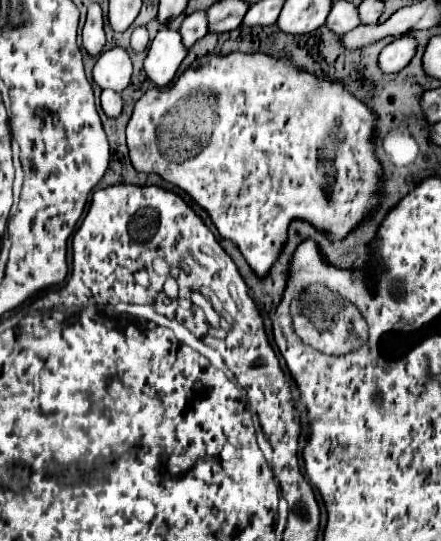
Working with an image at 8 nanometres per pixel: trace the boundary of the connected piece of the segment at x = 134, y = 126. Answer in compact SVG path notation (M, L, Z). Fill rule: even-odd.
M232 51L228 55L204 55L196 63L192 63L192 67L188 67L180 77L176 77L176 81L170 87L148 89L134 105L132 117L130 117L128 127L126 127L126 139L128 139L128 149L130 149L130 159L132 159L134 169L142 171L142 173L158 173L164 181L186 191L202 209L208 211L220 237L236 243L238 249L242 251L244 259L252 267L252 271L256 271L256 277L264 279L268 275L268 271L272 269L272 263L276 263L280 251L284 249L286 239L288 239L288 235L286 235L288 225L294 219L310 223L328 241L342 241L366 217L372 217L380 209L384 189L382 189L382 165L380 165L378 157L374 155L376 121L378 121L378 115L366 103L356 99L348 89L344 89L342 81L320 79L318 75L312 75L312 73L296 67L288 57L272 57L266 53ZM326 175L334 177L334 189L332 191L324 189Z

